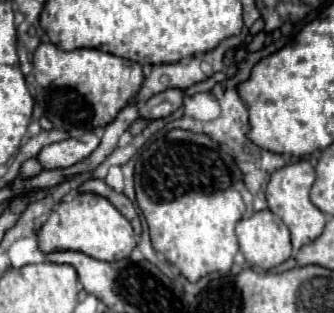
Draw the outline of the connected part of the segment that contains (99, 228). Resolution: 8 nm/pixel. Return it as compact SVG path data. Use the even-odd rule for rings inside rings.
M80 193L72 201L58 203L36 233L36 239L42 253L82 251L100 261L126 259L138 241L130 221L108 199L94 193Z

